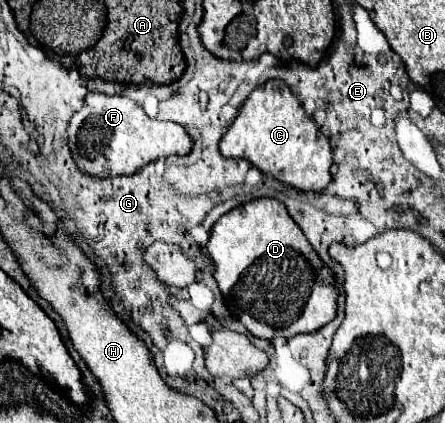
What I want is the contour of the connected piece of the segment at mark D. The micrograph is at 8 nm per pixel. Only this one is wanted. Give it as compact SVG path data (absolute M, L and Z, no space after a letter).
M253 199L225 213L211 229L207 253L225 305L259 339L315 333L335 319L337 287L303 231L275 199Z

